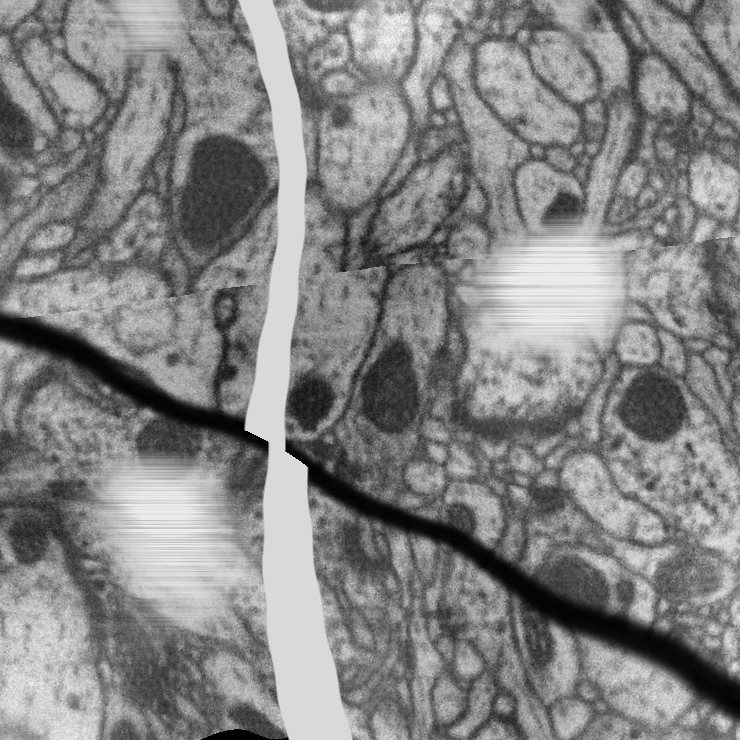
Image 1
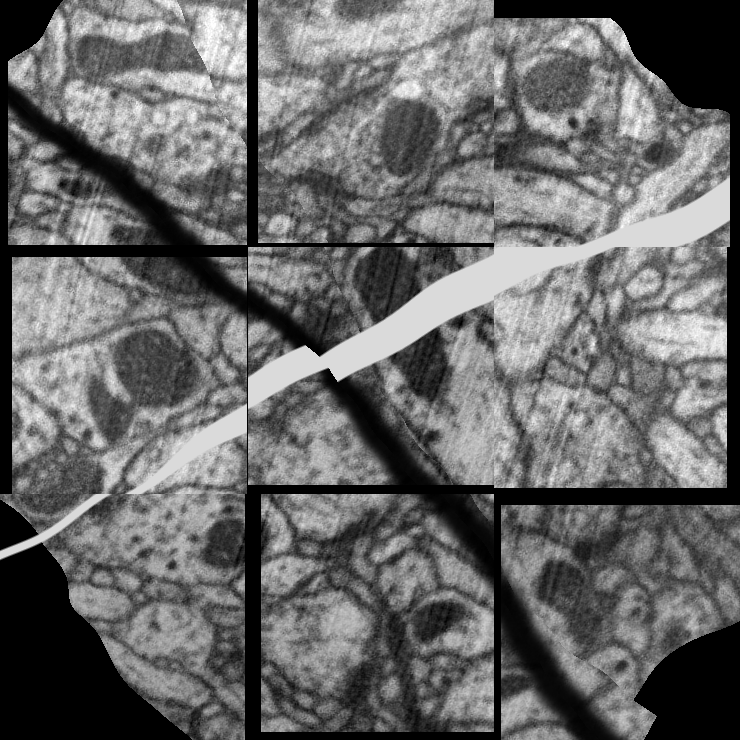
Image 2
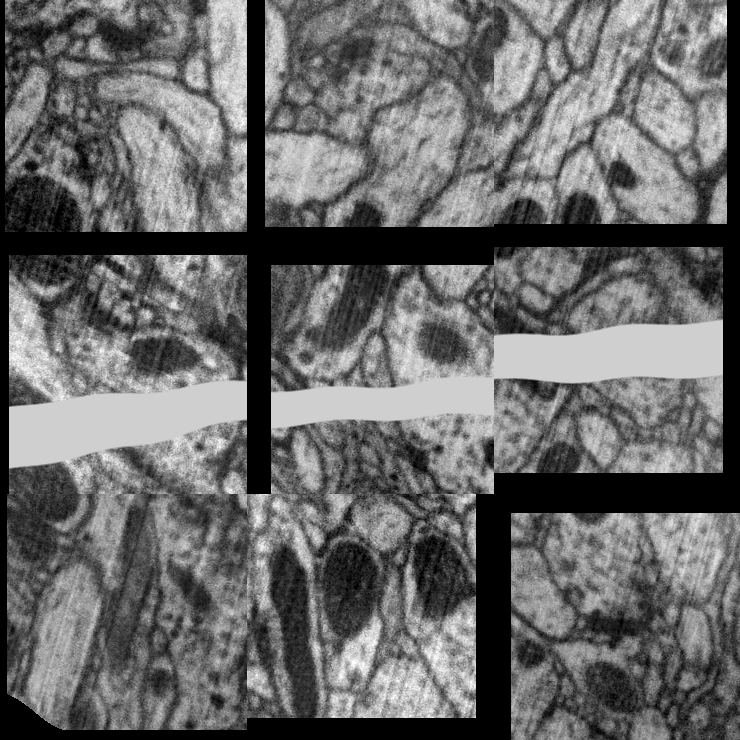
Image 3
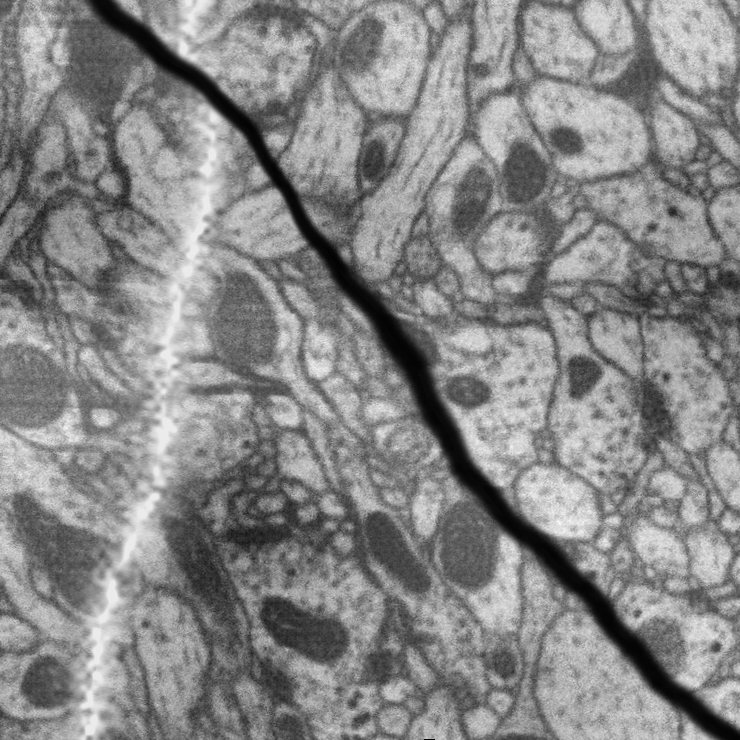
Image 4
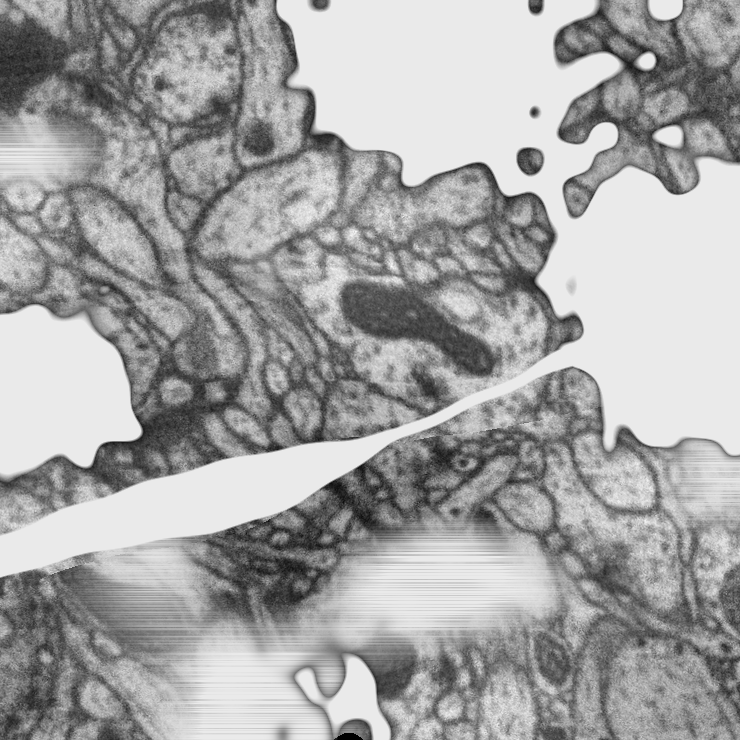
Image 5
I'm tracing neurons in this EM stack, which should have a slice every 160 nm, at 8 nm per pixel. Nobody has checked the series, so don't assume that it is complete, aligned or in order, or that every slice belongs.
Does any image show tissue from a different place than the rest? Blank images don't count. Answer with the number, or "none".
none

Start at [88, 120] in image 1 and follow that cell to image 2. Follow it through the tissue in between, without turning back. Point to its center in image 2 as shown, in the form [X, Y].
[717, 383]

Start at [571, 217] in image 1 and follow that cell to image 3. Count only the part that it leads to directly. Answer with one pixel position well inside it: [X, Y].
[587, 210]

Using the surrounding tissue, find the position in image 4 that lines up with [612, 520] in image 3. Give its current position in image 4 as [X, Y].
[607, 392]

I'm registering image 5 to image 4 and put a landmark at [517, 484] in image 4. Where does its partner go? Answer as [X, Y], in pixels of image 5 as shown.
[573, 444]

